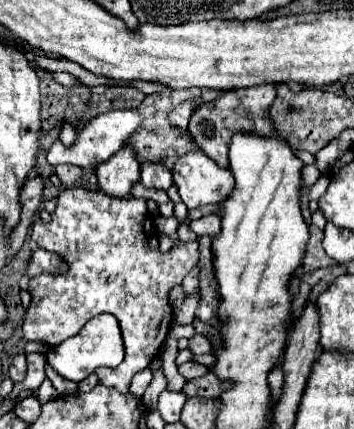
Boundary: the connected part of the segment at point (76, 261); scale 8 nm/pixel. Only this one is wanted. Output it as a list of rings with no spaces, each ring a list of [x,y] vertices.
[[[81,186],[67,188],[59,194],[55,212],[51,214],[51,222],[43,224],[39,218],[33,222],[31,228],[31,240],[49,250],[59,254],[65,264],[67,272],[63,274],[39,274],[29,280],[29,294],[31,294],[31,304],[25,314],[23,322],[23,336],[25,340],[33,342],[43,342],[51,348],[59,346],[63,340],[75,336],[87,320],[107,312],[113,314],[121,326],[123,340],[125,340],[125,360],[117,368],[99,368],[95,370],[95,376],[99,378],[99,384],[111,386],[119,390],[121,394],[129,392],[131,378],[145,370],[159,348],[163,346],[169,326],[173,320],[173,308],[169,304],[169,292],[183,282],[187,272],[197,264],[199,260],[199,250],[197,242],[187,242],[187,244],[177,244],[173,246],[171,252],[161,254],[159,252],[159,234],[153,226],[153,218],[147,210],[147,200],[145,198],[111,198],[103,192],[89,192]]]

